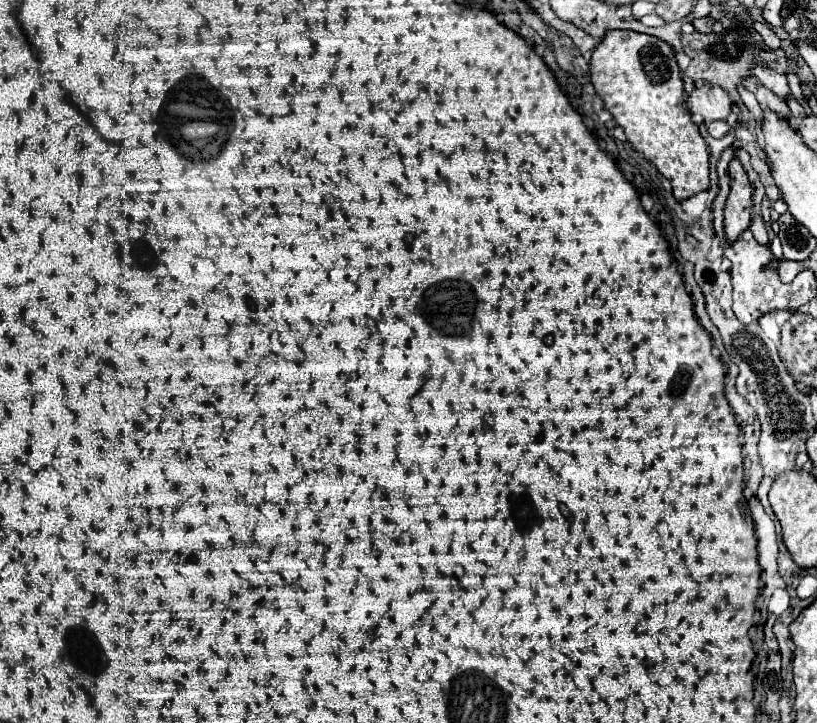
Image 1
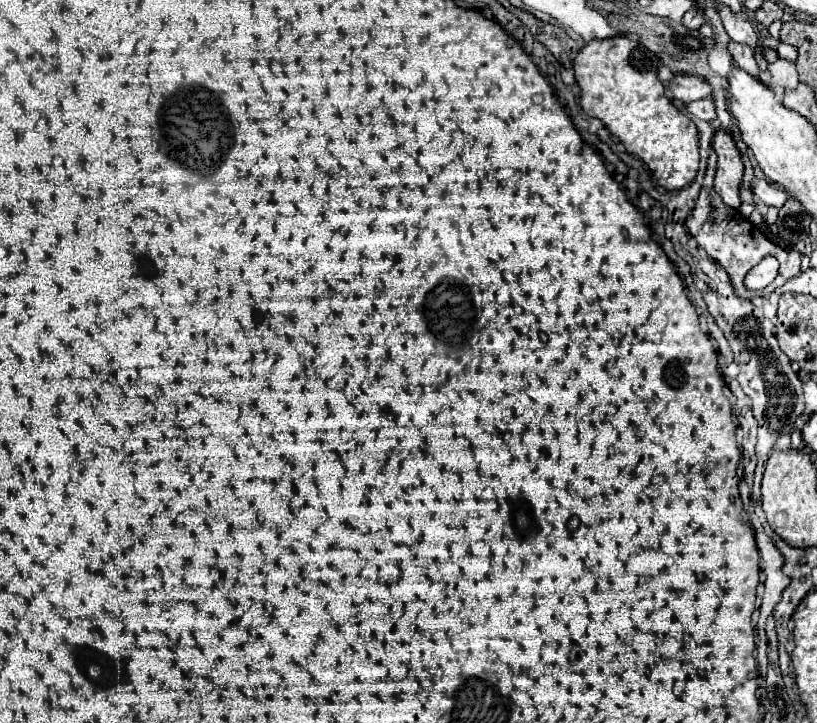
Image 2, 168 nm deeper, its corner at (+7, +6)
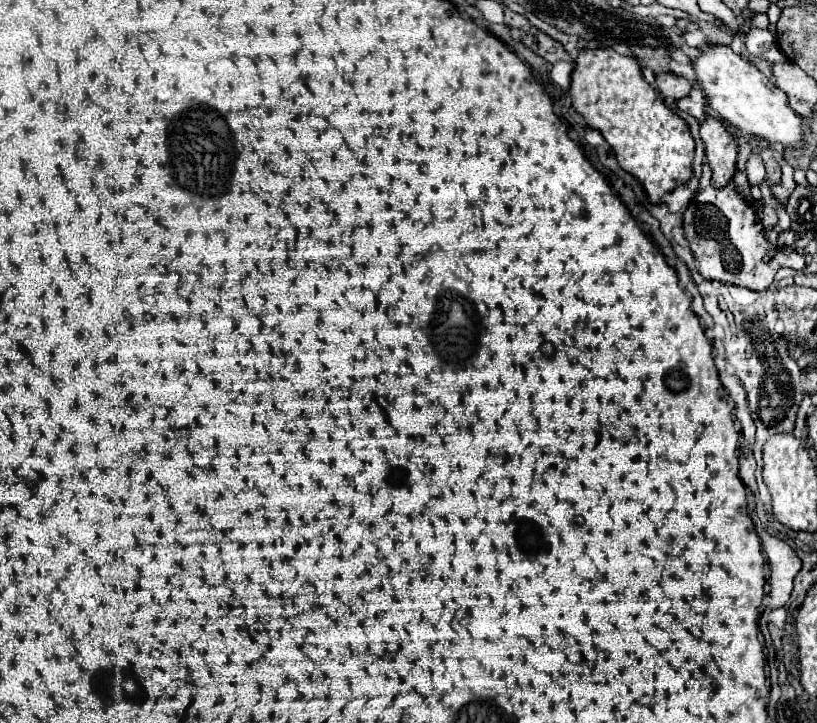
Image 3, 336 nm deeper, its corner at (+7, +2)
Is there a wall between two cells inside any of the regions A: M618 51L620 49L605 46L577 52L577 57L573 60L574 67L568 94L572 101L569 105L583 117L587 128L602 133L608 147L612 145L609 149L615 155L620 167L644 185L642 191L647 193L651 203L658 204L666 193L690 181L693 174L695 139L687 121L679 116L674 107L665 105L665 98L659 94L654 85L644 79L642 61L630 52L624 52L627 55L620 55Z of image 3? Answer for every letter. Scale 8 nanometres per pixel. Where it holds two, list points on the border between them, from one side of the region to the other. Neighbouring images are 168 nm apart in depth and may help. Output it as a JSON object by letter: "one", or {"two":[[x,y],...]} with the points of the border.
{"A":"one"}

